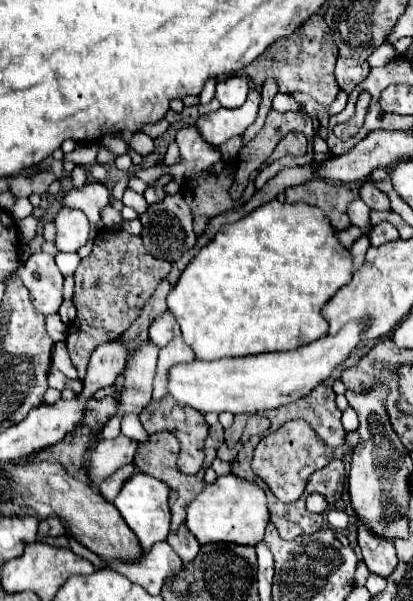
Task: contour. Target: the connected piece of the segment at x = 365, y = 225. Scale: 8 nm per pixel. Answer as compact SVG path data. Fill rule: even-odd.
M356 198L354 202L350 202L348 206L348 216L350 216L350 222L354 226L358 226L360 230L368 230L372 224L370 224L370 208L364 204L364 200Z

